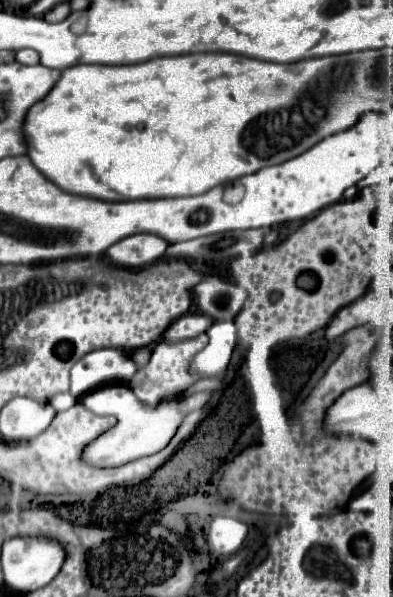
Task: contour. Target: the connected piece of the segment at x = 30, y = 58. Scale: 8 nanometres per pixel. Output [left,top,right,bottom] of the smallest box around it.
[16,49,40,65]

